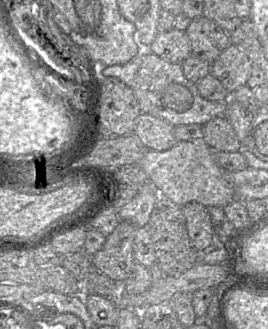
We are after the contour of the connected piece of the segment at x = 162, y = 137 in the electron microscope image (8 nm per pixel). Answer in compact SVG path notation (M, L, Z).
M146 113L139 116L134 133L148 150L165 151L178 141L174 135L173 125Z

